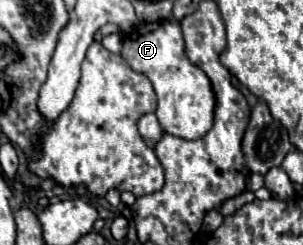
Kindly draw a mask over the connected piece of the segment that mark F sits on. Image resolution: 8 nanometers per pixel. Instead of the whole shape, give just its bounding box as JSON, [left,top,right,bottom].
[122,21,216,139]

